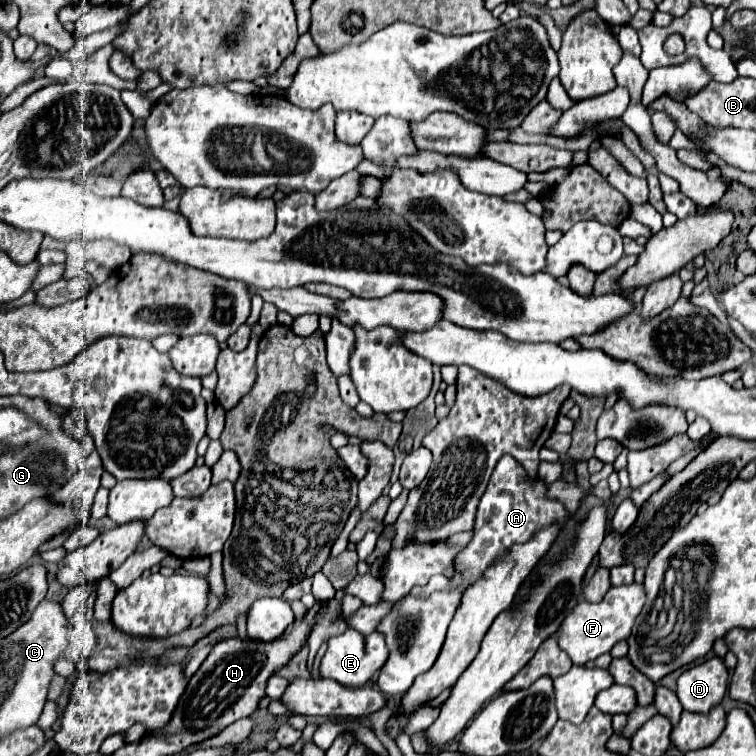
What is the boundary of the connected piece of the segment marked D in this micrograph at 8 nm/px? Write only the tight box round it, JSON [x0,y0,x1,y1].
[677,656,729,714]

